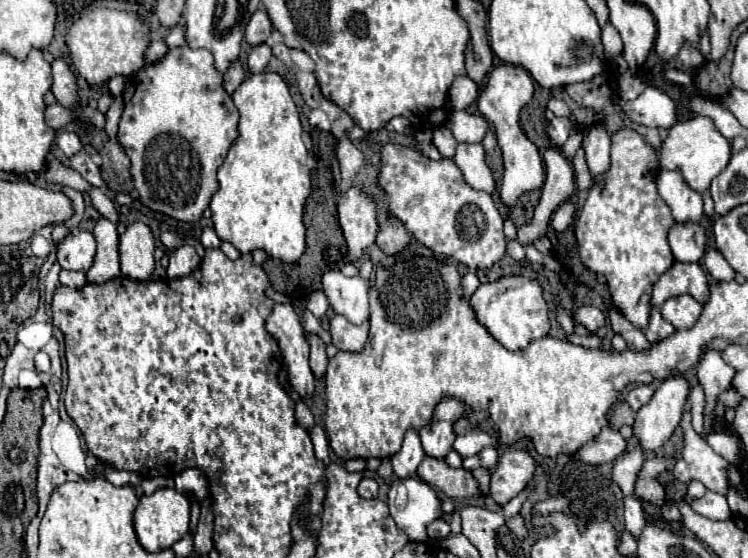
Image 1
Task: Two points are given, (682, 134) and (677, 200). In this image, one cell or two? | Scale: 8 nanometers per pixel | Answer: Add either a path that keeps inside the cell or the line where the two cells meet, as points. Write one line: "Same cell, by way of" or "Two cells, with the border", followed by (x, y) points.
Two cells, with the border (663, 169), (682, 172), (686, 184), (692, 190), (703, 194)

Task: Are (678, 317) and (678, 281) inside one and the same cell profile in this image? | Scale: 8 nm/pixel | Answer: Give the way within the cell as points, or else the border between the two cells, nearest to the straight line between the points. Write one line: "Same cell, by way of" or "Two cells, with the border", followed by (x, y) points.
Two cells, with the border (660, 309), (668, 298), (681, 296), (682, 294), (690, 294), (690, 296), (696, 298), (703, 305)

